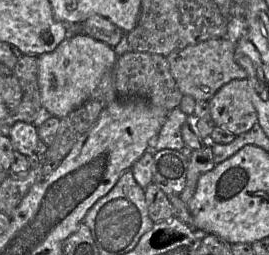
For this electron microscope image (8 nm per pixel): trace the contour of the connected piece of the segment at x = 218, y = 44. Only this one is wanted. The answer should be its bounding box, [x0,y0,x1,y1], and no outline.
[166,37,247,101]

